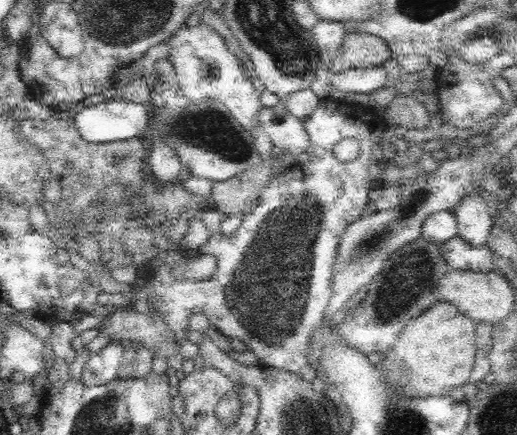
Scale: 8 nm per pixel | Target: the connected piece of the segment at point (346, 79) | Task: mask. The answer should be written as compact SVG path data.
M383 67L351 68L332 73L330 84L335 91L369 94L383 87L387 79Z

